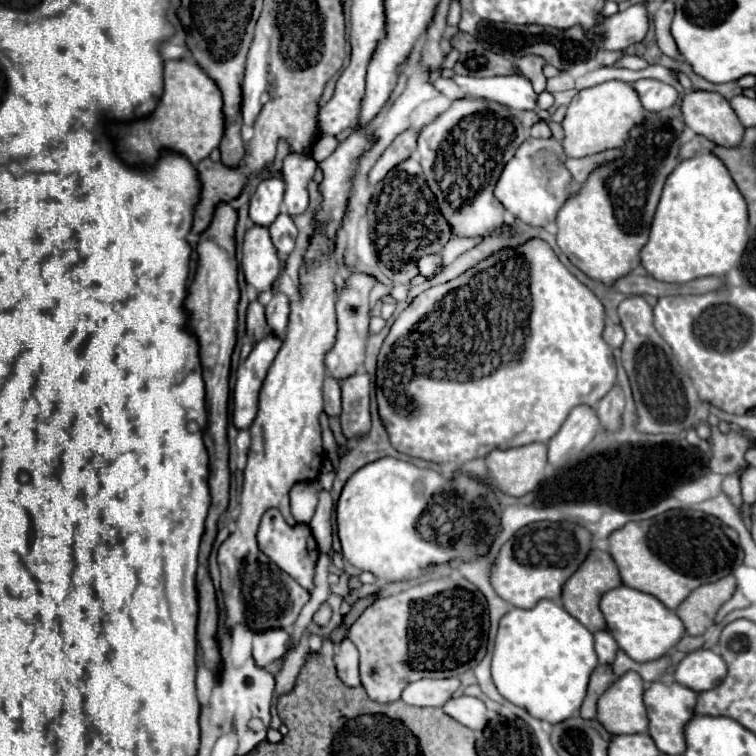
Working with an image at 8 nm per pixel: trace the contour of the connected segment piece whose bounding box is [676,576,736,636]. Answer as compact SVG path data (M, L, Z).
M724 576L714 584L702 584L702 588L690 592L690 596L676 610L678 618L684 622L686 634L690 636L704 634L714 624L718 608L726 600L730 600L734 588L736 588L734 576Z

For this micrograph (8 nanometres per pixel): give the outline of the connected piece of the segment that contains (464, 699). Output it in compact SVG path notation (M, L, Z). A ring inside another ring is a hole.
M456 696L456 698L450 698L442 710L458 720L460 724L472 728L472 730L482 730L488 722L488 716L486 716L486 706L484 702L480 702L478 698L470 698L470 696Z

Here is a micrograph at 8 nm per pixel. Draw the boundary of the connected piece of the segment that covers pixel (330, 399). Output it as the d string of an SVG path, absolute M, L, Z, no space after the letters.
M332 376L324 380L324 412L328 416L340 416L340 382Z

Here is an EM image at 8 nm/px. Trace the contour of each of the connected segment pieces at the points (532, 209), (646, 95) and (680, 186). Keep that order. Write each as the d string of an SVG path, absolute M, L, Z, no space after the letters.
M528 138L502 170L500 180L494 188L494 196L518 220L530 226L548 226L554 222L556 212L566 202L566 198L576 192L576 188L570 188L570 172L566 170L564 160L566 156L556 138Z
M636 80L632 82L632 88L638 92L640 102L648 112L660 112L678 100L678 92L660 80Z
M704 152L694 158L682 160L668 176L654 214L650 238L640 252L640 258L642 258L642 266L656 280L684 284L694 278L724 276L726 272L730 272L734 266L740 264L746 242L748 242L746 202L738 192L728 168L722 164L722 160L712 152Z

